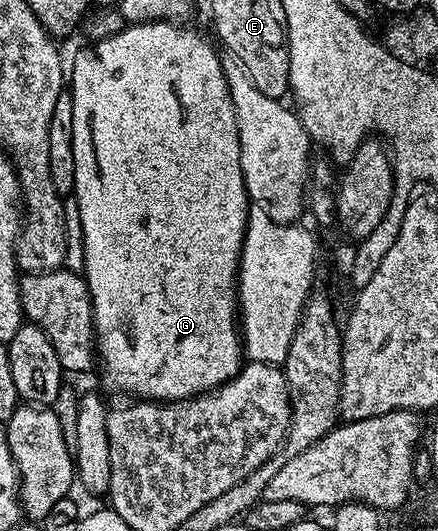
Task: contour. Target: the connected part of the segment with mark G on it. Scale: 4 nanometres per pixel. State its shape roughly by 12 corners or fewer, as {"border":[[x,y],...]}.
{"border":[[217,47],[70,62],[104,386],[242,365],[250,199]]}

